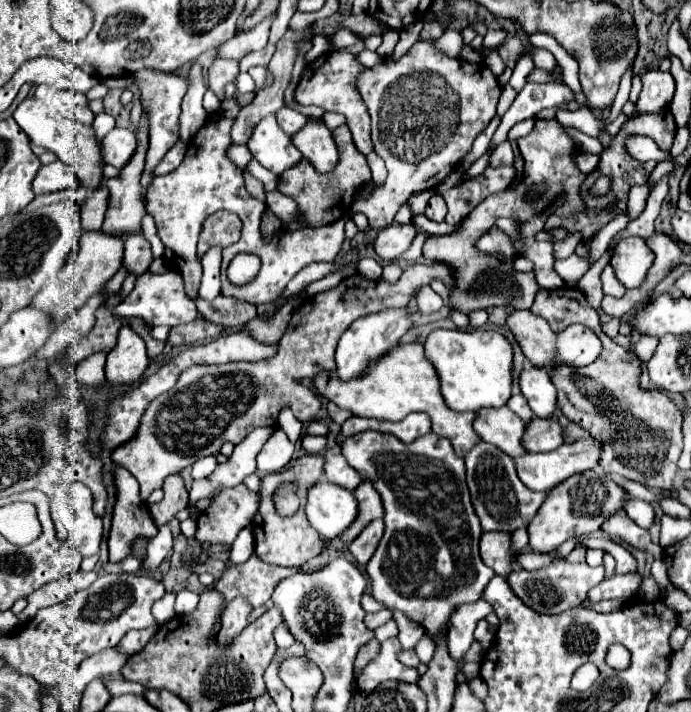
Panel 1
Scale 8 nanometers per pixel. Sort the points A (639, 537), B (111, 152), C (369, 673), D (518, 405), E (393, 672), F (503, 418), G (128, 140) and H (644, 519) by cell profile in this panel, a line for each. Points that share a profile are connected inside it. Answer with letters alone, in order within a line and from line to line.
A
B G
C E
D
F
H

